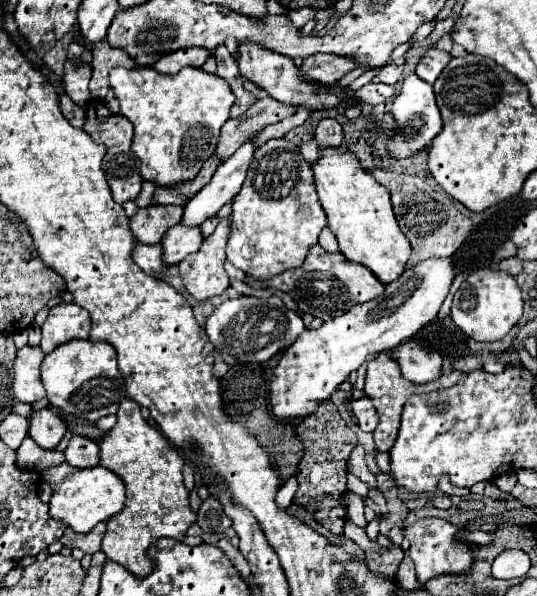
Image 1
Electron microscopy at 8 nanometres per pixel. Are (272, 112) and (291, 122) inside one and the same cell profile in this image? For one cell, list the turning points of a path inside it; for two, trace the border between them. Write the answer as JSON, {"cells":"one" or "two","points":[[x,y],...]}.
{"cells":"two","points":[[255,139],[265,128],[295,115],[299,106]]}

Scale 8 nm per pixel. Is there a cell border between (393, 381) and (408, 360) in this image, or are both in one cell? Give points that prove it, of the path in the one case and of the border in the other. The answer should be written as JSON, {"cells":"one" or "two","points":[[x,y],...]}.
{"cells":"two","points":[[386,352],[387,356],[390,356],[400,366],[400,371],[403,373],[403,376],[412,383],[429,383],[430,381],[440,378],[441,374]]}

